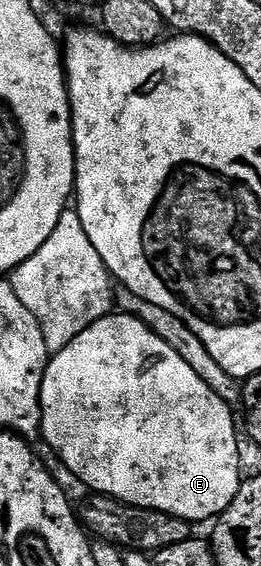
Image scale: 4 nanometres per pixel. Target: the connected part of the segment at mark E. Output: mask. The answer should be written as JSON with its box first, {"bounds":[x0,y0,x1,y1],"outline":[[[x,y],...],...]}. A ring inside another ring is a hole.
{"bounds":[39,311,243,523],"outline":[[[113,311],[110,312],[109,316],[100,317],[98,321],[91,323],[79,335],[75,335],[75,339],[71,339],[71,343],[67,343],[67,347],[63,347],[63,351],[59,351],[50,356],[49,366],[45,369],[43,383],[41,384],[41,398],[39,400],[39,416],[41,418],[40,436],[42,438],[45,437],[46,443],[57,452],[58,459],[61,460],[62,463],[65,464],[87,488],[89,488],[89,491],[92,491],[94,494],[103,497],[113,497],[117,501],[122,501],[128,505],[134,505],[135,507],[150,509],[151,511],[163,511],[167,515],[175,515],[179,519],[183,519],[190,523],[196,523],[196,521],[206,521],[206,523],[209,523],[220,517],[223,511],[227,511],[227,507],[231,507],[231,503],[235,499],[235,495],[239,491],[239,487],[243,480],[243,472],[241,473],[241,453],[237,450],[237,429],[233,426],[233,413],[229,409],[232,409],[230,402],[222,401],[219,395],[215,395],[211,391],[211,387],[207,387],[207,383],[203,383],[203,379],[199,379],[199,375],[195,375],[195,371],[191,371],[190,365],[184,361],[183,355],[179,355],[179,351],[174,351],[167,343],[163,343],[163,339],[159,339],[159,335],[155,335],[155,331],[151,331],[139,319],[135,319],[131,316],[130,313]]]}

